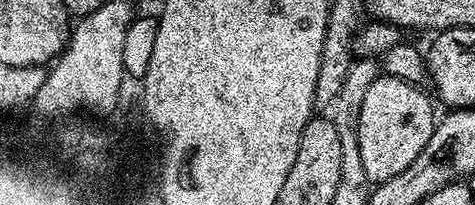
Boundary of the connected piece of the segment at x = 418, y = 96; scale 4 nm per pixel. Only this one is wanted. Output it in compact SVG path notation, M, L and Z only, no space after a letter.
M389 74L377 76L374 84L366 88L355 128L362 168L366 168L369 183L379 184L390 180L390 176L398 176L398 172L410 168L414 156L426 148L434 125L433 99L428 99L420 89L419 85L403 82Z

